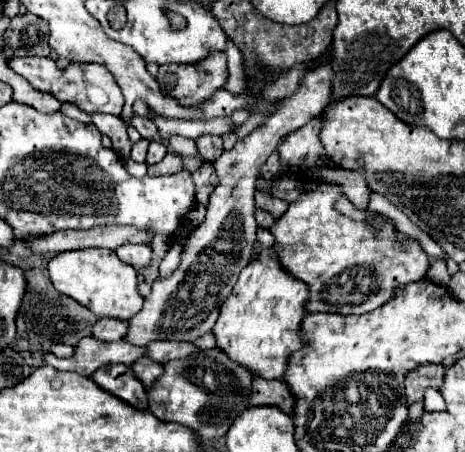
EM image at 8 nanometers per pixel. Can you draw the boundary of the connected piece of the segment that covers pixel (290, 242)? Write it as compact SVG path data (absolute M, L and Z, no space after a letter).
M310 186L298 196L298 200L290 204L286 214L278 218L270 228L270 234L274 236L272 250L278 258L282 258L282 268L294 278L302 278L302 282L310 290L308 302L304 306L306 312L366 314L388 302L388 298L392 298L394 294L394 288L422 280L430 266L428 254L422 250L422 246L414 238L408 238L406 234L398 232L392 220L382 216L376 228L370 228L366 222L354 222L340 214L334 208L334 202L340 196L342 192L336 190L336 186Z

